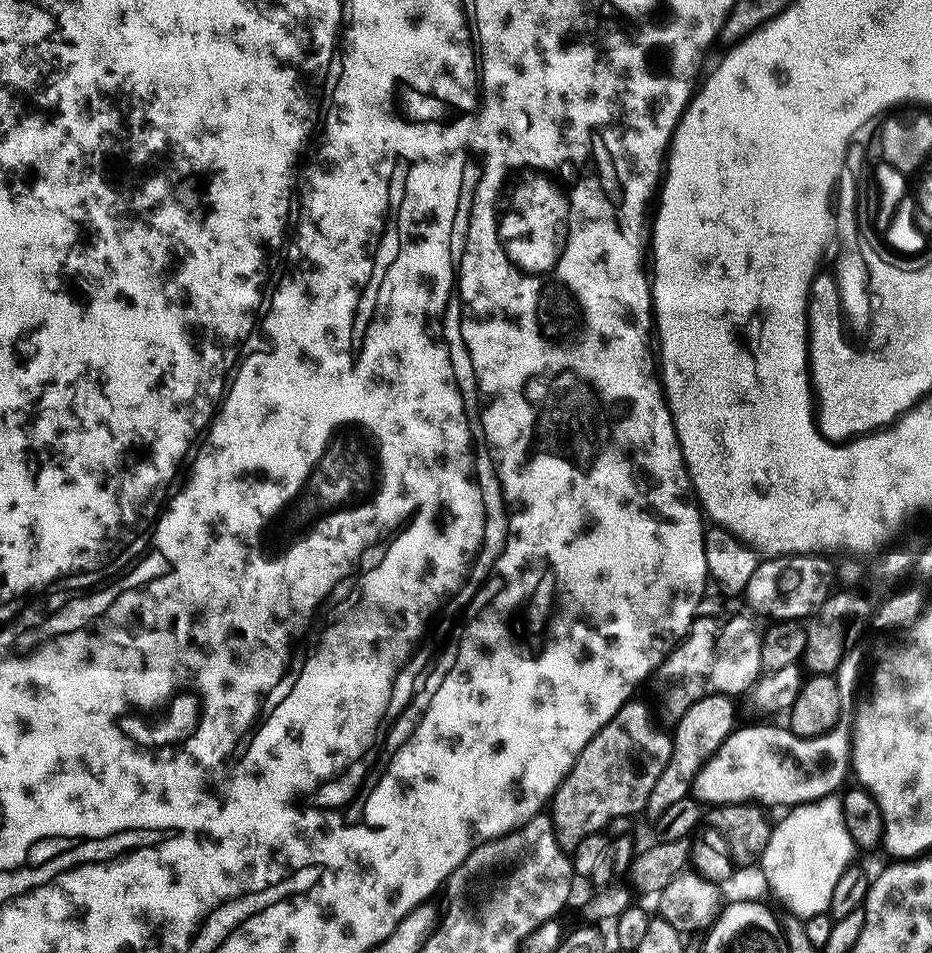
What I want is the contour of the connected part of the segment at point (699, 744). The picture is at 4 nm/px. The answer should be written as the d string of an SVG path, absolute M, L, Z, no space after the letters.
M707 696L701 700L696 699L679 713L675 721L676 732L671 733L670 762L666 762L666 770L658 774L658 782L654 782L654 790L650 790L650 798L643 810L643 815L649 816L649 821L654 822L671 804L690 795L698 770L702 770L702 766L715 754L718 746L722 746L724 739L734 731L737 721L735 722L736 708L732 704L735 703L730 696Z

